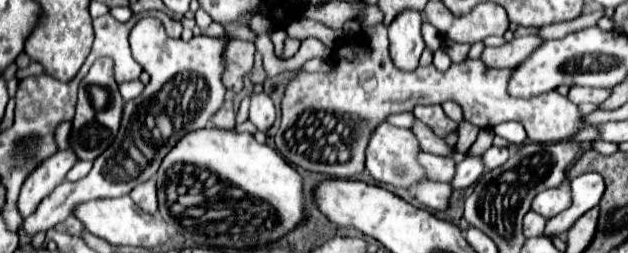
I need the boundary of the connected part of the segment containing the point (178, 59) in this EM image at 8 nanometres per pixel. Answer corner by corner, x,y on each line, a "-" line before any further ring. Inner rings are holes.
145,18
139,20
131,30
129,42
131,42
133,58
143,66
145,72
151,74
151,82
145,86
141,96
125,102
119,134
115,136
115,142
93,162
91,172
77,182
69,182
69,180
61,182
47,198
43,198
39,210
35,210
31,218
25,218
23,226
27,234
35,236
39,230
45,232
53,228
55,224
71,216
73,210
83,202
129,194
137,184
157,174
165,154
179,142
179,138
183,138
193,130
207,128
209,118
223,104
227,92
221,82
221,72
223,72
221,54
225,46
223,38
211,38
201,34
201,36
193,36
189,42
173,40
165,34
161,20
-
157,110
165,110
173,126
173,132
167,142
163,142
161,136
153,132

